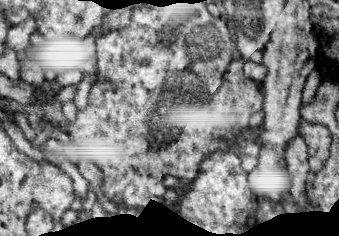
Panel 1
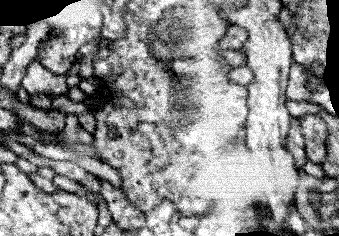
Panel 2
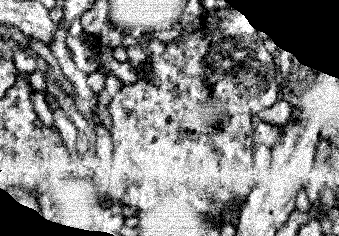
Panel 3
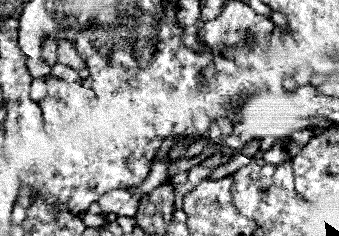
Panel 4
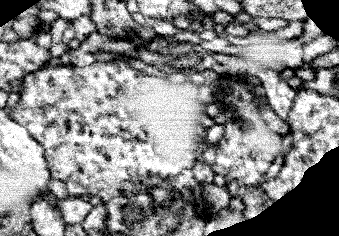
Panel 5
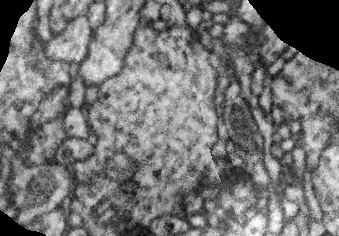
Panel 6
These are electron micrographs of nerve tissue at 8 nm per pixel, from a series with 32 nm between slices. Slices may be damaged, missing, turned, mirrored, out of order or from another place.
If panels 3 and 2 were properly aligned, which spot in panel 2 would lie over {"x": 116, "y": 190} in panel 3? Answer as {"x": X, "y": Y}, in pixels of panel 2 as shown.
{"x": 136, "y": 221}

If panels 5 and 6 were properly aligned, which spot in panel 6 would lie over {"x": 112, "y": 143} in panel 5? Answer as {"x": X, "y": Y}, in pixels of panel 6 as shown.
{"x": 152, "y": 133}

